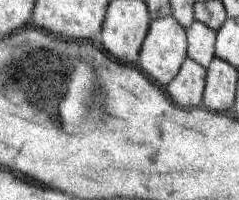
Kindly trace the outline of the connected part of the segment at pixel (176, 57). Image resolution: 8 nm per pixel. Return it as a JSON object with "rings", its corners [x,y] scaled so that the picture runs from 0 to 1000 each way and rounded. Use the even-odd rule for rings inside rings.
{"rings":[[[728,80],[644,95],[582,290],[586,340],[665,430],[703,430],[787,285],[791,180],[774,130]]]}

